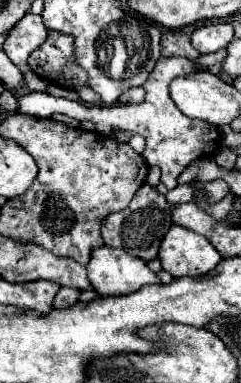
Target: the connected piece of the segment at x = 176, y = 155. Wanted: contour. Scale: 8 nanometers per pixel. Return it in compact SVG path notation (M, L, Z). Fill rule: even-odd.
M160 57L154 71L148 75L144 89L146 89L146 97L142 103L138 105L96 105L96 107L86 107L82 103L76 101L68 101L68 99L58 99L52 97L48 93L26 93L18 99L18 109L16 113L24 113L24 115L36 115L36 117L52 117L54 113L64 113L68 117L74 117L76 121L92 121L96 131L100 135L108 135L110 129L122 129L128 133L136 133L142 135L146 139L146 149L142 153L142 157L150 163L160 167L162 171L162 183L168 189L174 189L178 183L178 175L196 159L206 159L206 157L214 157L220 149L220 131L218 127L200 121L200 119L190 119L184 113L180 113L180 109L174 105L170 97L170 91L166 89L166 79L174 79L186 76L196 71L195 61L192 59L181 57Z

